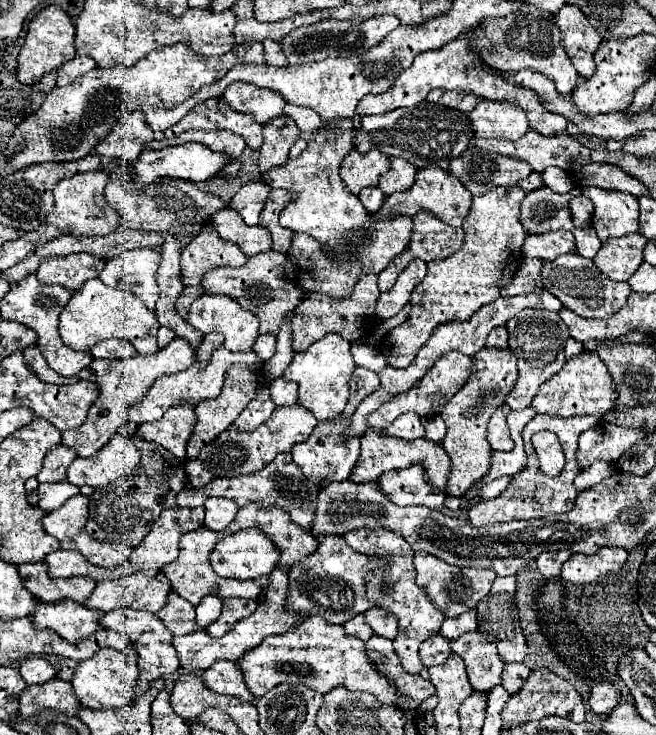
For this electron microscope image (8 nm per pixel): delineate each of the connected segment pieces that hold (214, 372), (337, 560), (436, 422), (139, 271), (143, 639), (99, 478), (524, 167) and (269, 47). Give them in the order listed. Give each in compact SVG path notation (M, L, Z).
M220 346L210 364L200 370L198 368L198 362L194 362L192 368L184 370L184 372L178 372L178 374L170 374L170 376L158 376L156 382L148 388L148 392L130 408L128 412L128 420L134 422L134 424L144 424L144 422L154 422L154 420L160 420L164 416L164 412L178 400L190 400L194 404L202 402L202 400L208 400L208 398L216 398L222 390L222 382L224 382L224 372L230 364L246 364L250 368L258 368L262 366L262 360L254 354L254 352L240 352L240 354L234 354L234 352L228 352L224 346Z
M324 536L314 554L306 556L288 572L290 578L290 610L322 616L330 624L344 624L350 618L366 612L372 604L366 598L366 574L376 568L388 568L386 558L374 558L356 552L342 536Z
M440 416L422 418L422 426L426 430L424 438L428 438L432 442L442 442L442 438L446 436L446 426L444 426L444 420L440 420Z
M142 248L120 254L114 260L108 260L100 272L100 280L110 288L120 288L138 296L150 312L156 310L156 300L160 288L156 284L156 270L160 264L160 248Z
M132 608L112 610L112 612L108 612L100 618L100 626L108 628L108 630L114 630L114 632L122 632L122 634L130 636L130 640L134 642L134 648L136 648L138 658L140 658L138 660L138 668L140 668L138 688L146 690L152 680L158 680L158 676L168 676L168 674L172 674L180 668L176 650L172 648L172 634L164 626L164 622L160 622L152 612L132 610Z
M116 434L104 448L100 448L90 458L76 458L68 472L66 482L76 486L106 486L122 476L132 476L140 462L140 452L136 450L130 436Z
M468 146L450 162L450 172L472 192L472 196L480 196L496 186L516 186L530 176L532 168L524 160Z
M264 40L264 54L266 54L266 62L270 66L286 66L286 56L282 52L282 46L280 42L274 42L274 40Z

